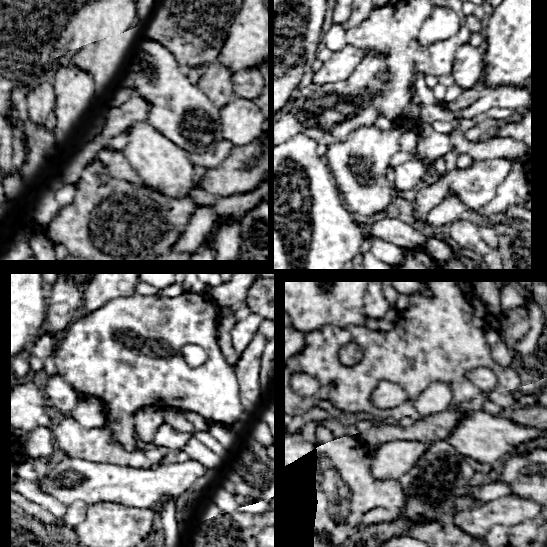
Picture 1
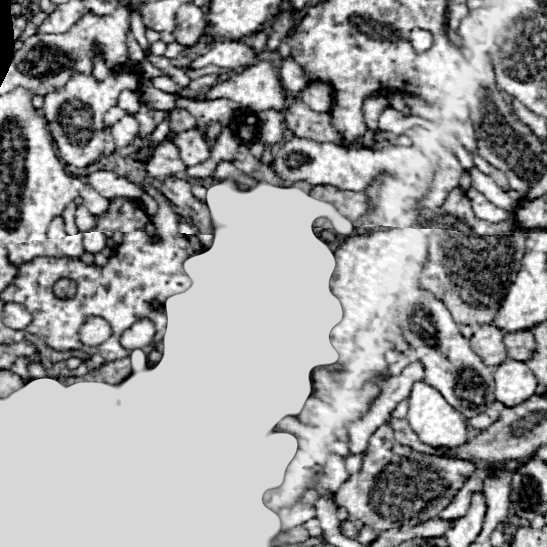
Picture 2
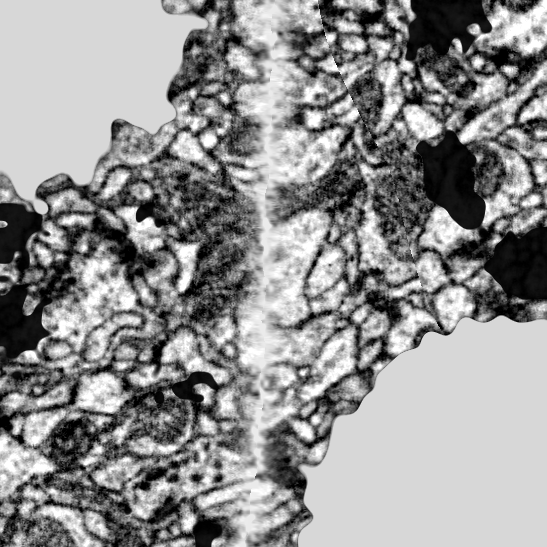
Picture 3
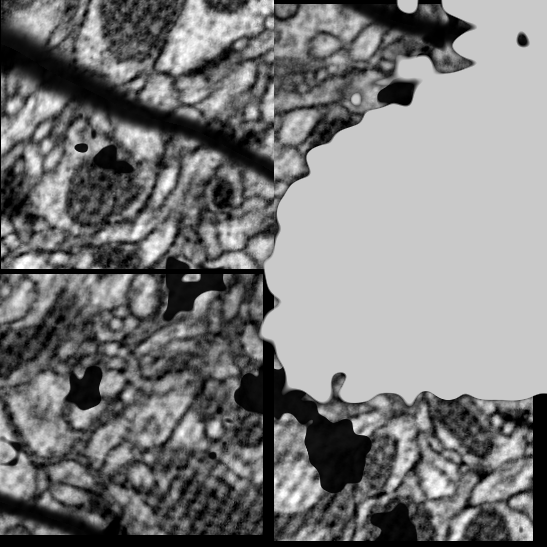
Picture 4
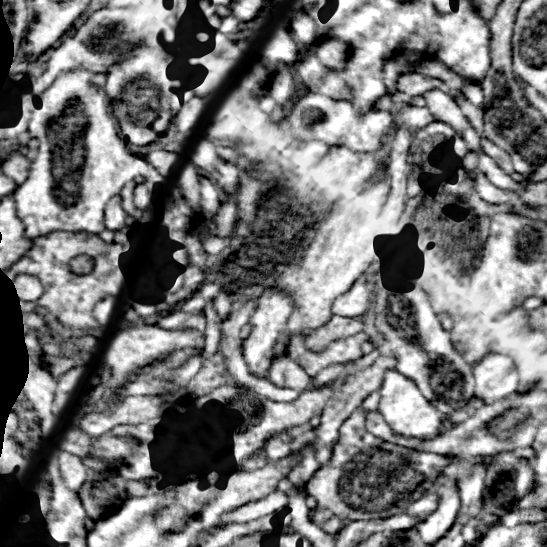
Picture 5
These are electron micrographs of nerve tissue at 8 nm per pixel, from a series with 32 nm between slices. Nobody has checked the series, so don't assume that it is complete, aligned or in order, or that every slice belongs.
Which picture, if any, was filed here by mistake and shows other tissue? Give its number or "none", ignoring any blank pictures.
none

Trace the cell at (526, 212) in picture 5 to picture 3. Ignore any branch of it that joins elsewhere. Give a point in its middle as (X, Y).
(422, 125)

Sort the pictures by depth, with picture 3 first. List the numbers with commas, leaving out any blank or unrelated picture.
3, 4, 1, 2, 5

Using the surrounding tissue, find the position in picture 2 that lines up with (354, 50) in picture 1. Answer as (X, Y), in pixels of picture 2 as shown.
(77, 1)

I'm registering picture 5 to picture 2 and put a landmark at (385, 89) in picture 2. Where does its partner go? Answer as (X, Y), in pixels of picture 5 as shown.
(406, 51)

